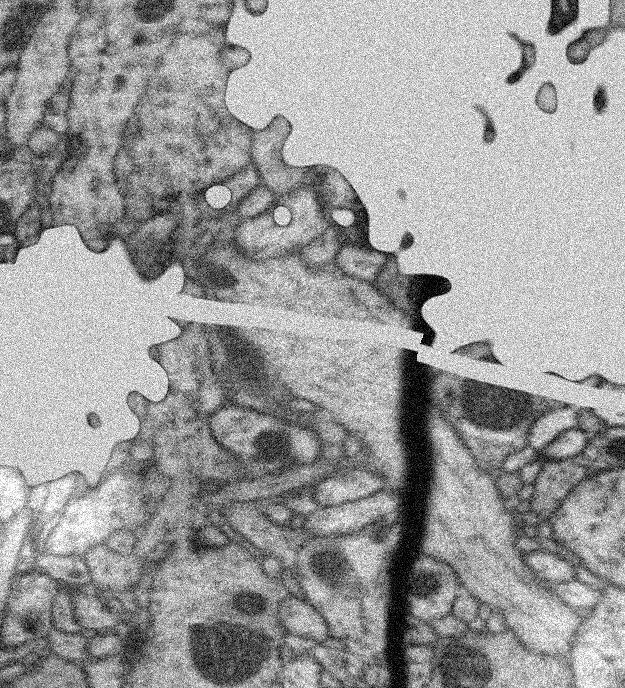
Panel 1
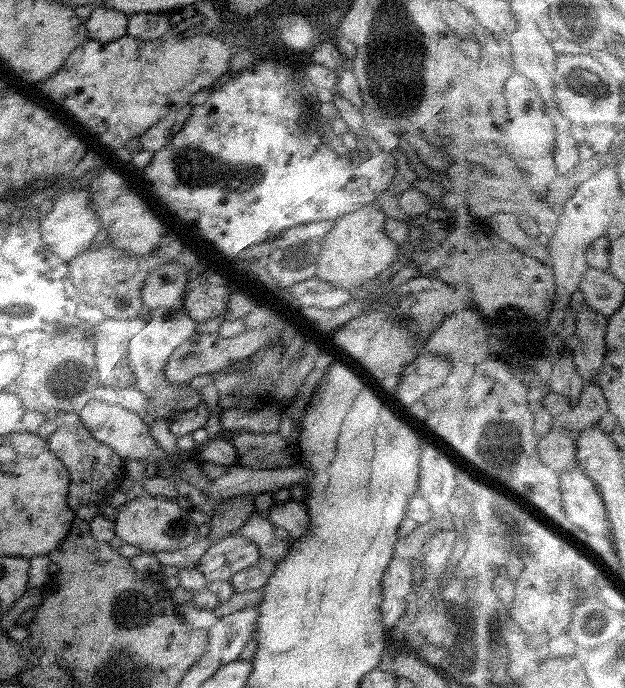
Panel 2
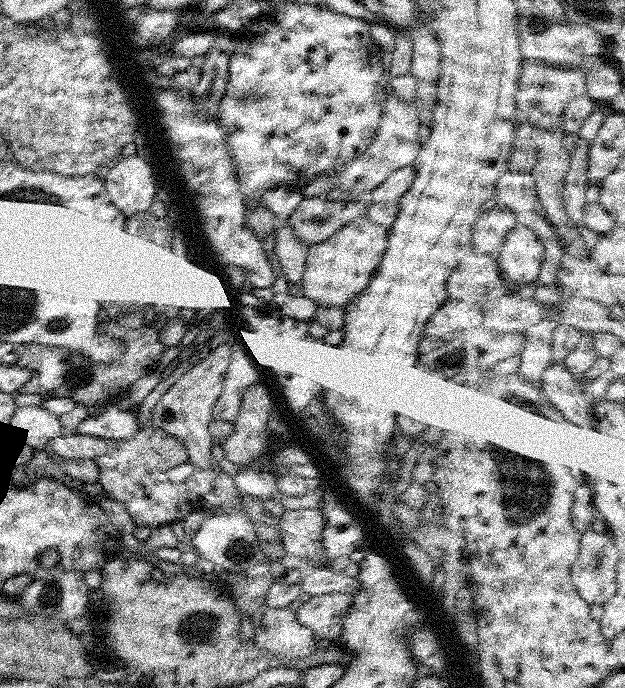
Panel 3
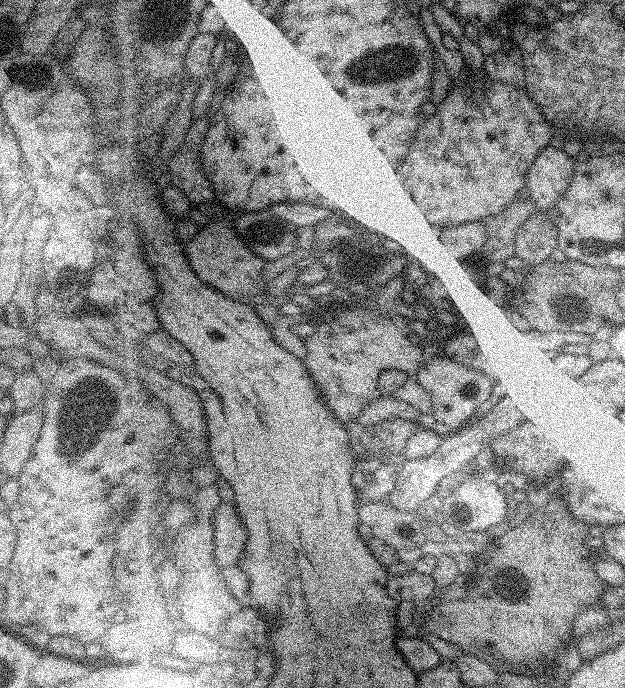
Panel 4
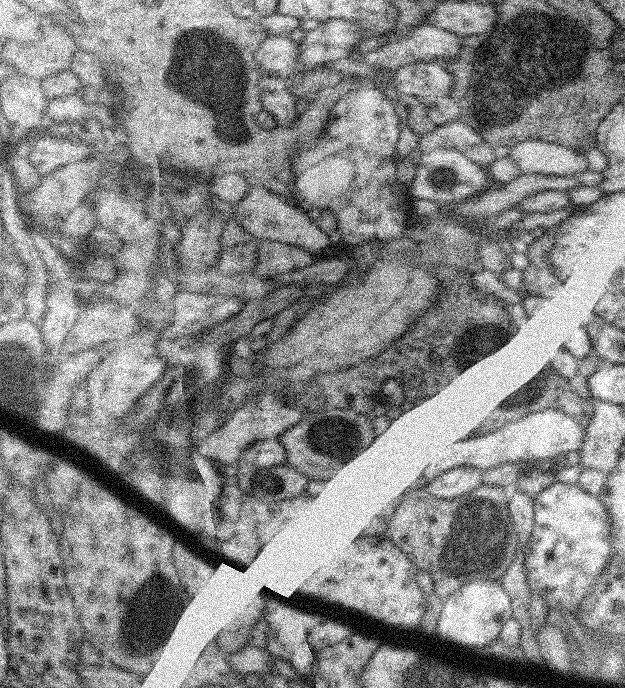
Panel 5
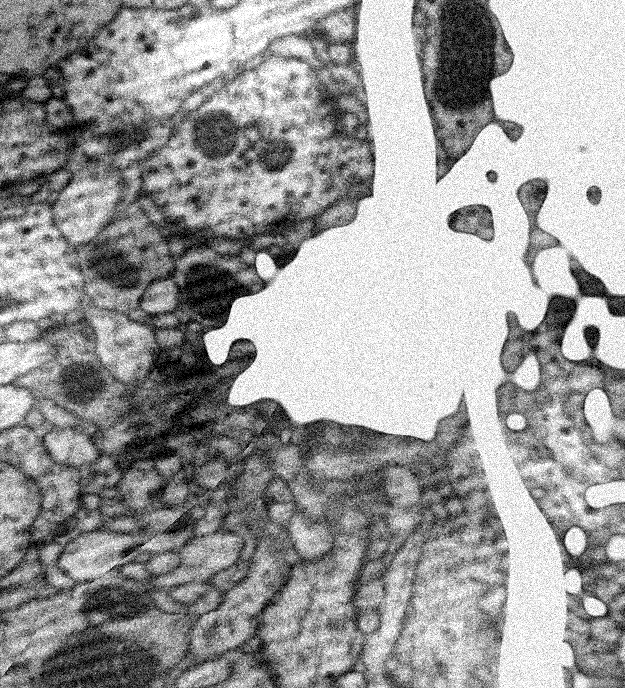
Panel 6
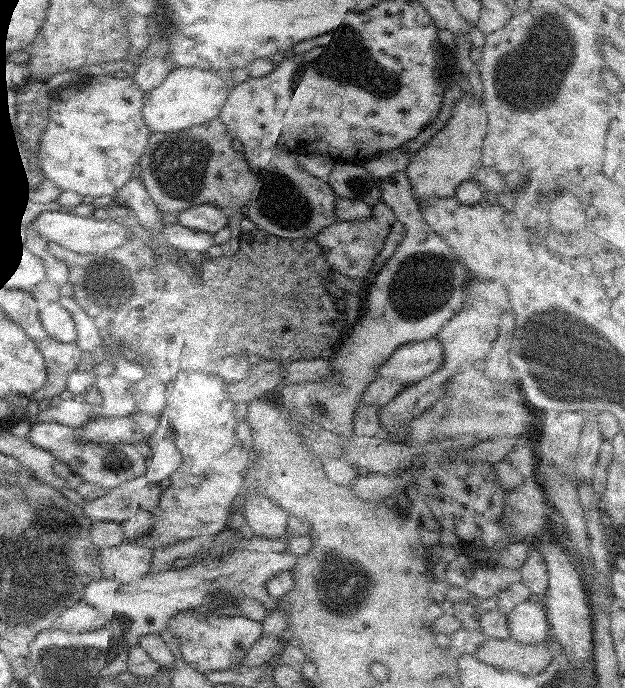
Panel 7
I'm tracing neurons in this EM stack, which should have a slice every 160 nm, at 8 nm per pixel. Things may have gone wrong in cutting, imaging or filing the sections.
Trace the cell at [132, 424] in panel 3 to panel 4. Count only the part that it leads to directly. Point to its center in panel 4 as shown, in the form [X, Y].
[418, 479]

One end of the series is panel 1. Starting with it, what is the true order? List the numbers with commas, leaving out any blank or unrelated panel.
1, 5, 7, 6, 2, 4, 3

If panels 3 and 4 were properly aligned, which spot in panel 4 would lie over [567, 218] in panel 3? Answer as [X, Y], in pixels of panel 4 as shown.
[22, 223]

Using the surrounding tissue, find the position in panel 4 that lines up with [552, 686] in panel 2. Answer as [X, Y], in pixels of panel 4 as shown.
[76, 671]

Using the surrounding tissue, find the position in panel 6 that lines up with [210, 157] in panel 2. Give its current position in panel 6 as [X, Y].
[239, 128]

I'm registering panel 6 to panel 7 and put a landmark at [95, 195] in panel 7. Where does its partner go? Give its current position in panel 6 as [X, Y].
[45, 311]

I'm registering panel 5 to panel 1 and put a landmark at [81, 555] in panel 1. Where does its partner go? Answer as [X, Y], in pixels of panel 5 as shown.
[54, 170]

